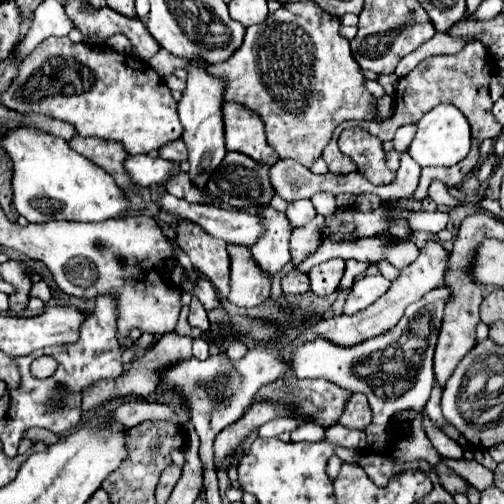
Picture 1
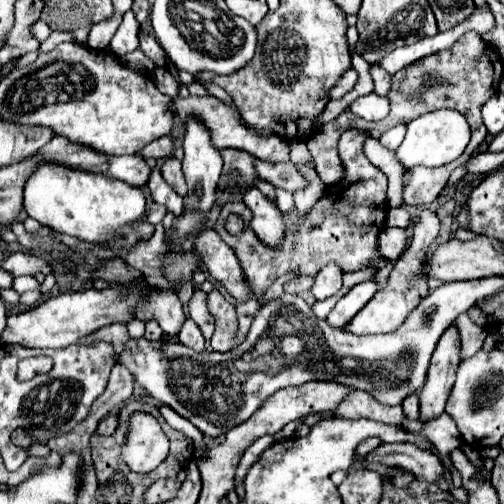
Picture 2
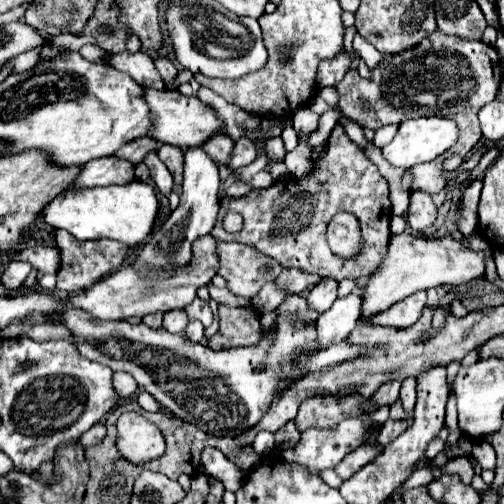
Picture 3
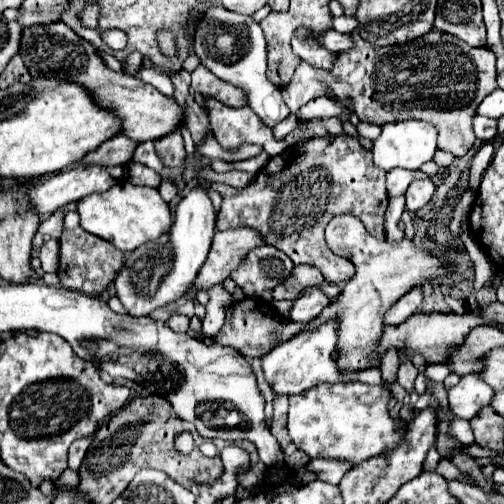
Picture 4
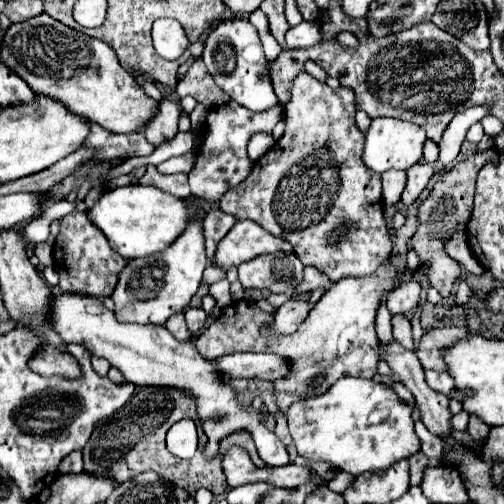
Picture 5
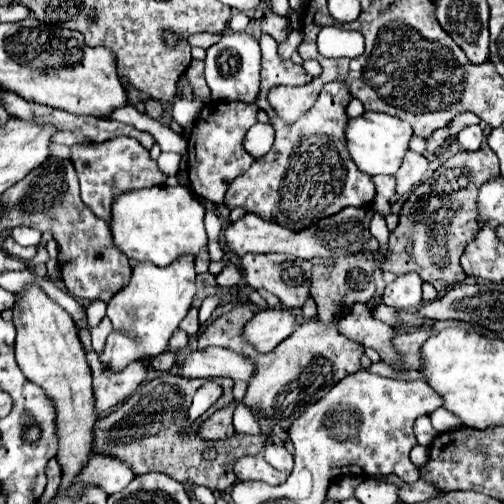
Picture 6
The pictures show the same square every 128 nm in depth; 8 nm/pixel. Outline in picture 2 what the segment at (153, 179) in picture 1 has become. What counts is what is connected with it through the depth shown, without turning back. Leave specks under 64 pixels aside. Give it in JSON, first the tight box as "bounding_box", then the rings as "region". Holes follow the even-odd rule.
{"bounding_box":[104,154,150,186],"region":[[[132,154],[132,156],[110,156],[108,158],[108,170],[104,172],[108,178],[122,180],[130,186],[144,186],[148,182],[150,168],[144,162],[144,158]]]}

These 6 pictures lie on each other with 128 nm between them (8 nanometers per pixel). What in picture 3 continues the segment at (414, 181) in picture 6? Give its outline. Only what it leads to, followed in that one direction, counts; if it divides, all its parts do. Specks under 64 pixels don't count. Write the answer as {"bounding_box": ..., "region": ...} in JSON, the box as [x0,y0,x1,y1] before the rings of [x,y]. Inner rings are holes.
{"bounding_box":[408,190,436,232],"region":[[[422,190],[410,192],[410,208],[408,208],[408,224],[412,228],[418,228],[424,232],[432,222],[436,220],[436,206],[432,202],[432,196]]]}

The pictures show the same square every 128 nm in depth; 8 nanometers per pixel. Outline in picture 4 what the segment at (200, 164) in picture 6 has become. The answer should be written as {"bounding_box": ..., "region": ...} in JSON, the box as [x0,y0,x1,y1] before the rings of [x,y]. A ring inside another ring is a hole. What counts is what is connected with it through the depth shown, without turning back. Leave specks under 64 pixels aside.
{"bounding_box":[206,98,289,157],"region":[[[206,98],[206,106],[210,110],[212,132],[228,152],[234,152],[242,144],[260,144],[272,157],[289,147],[285,140],[276,140],[276,136],[272,136],[272,128],[268,128],[248,106],[230,108],[212,98]]]}

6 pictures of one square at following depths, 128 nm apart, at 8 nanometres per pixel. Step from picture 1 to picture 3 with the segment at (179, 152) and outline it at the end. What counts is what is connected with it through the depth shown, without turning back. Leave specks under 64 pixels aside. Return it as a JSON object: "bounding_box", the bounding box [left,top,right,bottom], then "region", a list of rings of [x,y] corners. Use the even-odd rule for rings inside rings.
{"bounding_box":[116,136,160,164],"region":[[[140,136],[128,144],[124,144],[124,148],[116,150],[116,158],[122,158],[122,160],[128,160],[132,164],[140,164],[144,160],[144,156],[152,150],[158,150],[160,144],[156,140],[152,140],[150,136]]]}

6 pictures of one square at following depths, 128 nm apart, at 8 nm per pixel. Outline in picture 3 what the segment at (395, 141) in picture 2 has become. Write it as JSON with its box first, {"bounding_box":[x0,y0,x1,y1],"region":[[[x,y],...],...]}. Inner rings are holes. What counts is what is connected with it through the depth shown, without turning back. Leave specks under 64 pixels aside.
{"bounding_box":[374,126,398,148],"region":[[[382,126],[380,130],[374,132],[374,144],[376,144],[378,148],[382,148],[384,144],[388,144],[388,142],[394,138],[396,130],[398,130],[398,128],[394,128],[394,126]]]}

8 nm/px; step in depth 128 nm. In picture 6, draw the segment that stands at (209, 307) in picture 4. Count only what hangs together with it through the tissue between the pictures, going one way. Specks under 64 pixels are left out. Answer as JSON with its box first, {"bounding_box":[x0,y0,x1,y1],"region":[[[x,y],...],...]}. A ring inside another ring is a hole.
{"bounding_box":[216,264,242,286],"region":[[[226,264],[224,266],[224,270],[216,276],[216,282],[220,284],[220,286],[236,286],[238,282],[242,280],[242,272],[240,272],[240,268],[236,266],[236,264]]]}

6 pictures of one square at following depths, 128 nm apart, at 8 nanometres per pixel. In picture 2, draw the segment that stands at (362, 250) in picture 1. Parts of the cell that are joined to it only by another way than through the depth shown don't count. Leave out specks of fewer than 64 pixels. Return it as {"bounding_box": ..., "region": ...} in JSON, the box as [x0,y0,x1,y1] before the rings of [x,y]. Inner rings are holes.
{"bounding_box":[378,226,406,260],"region":[[[384,226],[384,230],[378,236],[378,248],[380,254],[388,260],[396,260],[406,244],[406,230],[404,228],[390,228]]]}

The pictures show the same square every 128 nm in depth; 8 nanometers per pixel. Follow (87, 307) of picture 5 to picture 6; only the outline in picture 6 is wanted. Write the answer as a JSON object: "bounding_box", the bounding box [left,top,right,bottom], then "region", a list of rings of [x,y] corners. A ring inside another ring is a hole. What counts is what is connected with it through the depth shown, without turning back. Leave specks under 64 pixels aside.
{"bounding_box":[148,352,292,472],"region":[[[162,352],[154,360],[150,360],[148,364],[150,364],[150,368],[156,368],[156,370],[168,370],[176,364],[176,356],[172,352]],[[270,446],[270,448],[266,448],[264,458],[276,470],[282,470],[282,472],[290,472],[292,470],[292,454],[284,446]]]}

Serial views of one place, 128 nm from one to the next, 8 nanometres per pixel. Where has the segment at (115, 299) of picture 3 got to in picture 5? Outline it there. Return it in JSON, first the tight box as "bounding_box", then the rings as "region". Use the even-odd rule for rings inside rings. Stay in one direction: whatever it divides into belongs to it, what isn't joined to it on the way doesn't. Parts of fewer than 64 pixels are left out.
{"bounding_box":[212,220,292,270],"region":[[[240,220],[218,242],[218,250],[212,262],[228,270],[230,266],[238,266],[264,252],[292,252],[292,244],[278,240],[260,228],[254,220]]]}

